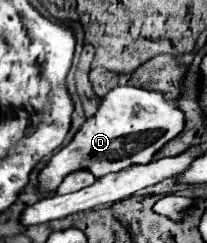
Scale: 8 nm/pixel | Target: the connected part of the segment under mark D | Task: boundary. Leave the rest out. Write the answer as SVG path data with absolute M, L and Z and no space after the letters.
M117 86L101 102L97 114L89 118L75 138L61 148L39 176L41 194L57 190L61 180L79 168L91 170L95 178L119 172L131 164L147 164L153 156L185 128L183 110L165 98L163 92L135 86Z

